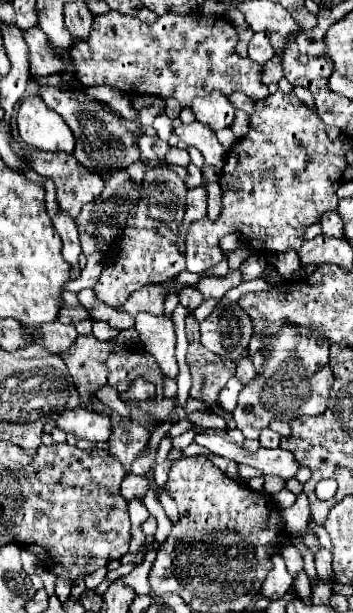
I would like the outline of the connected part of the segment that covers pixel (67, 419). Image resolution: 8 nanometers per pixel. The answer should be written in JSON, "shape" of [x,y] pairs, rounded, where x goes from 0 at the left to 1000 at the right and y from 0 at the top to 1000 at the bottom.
{"shape":[[[204,666],[204,669],[181,669],[164,685],[159,685],[164,698],[176,698],[176,705],[187,708],[210,708],[215,718],[261,718],[278,724],[306,721],[312,708],[317,708],[317,685],[312,679],[261,672],[249,666]]]}

